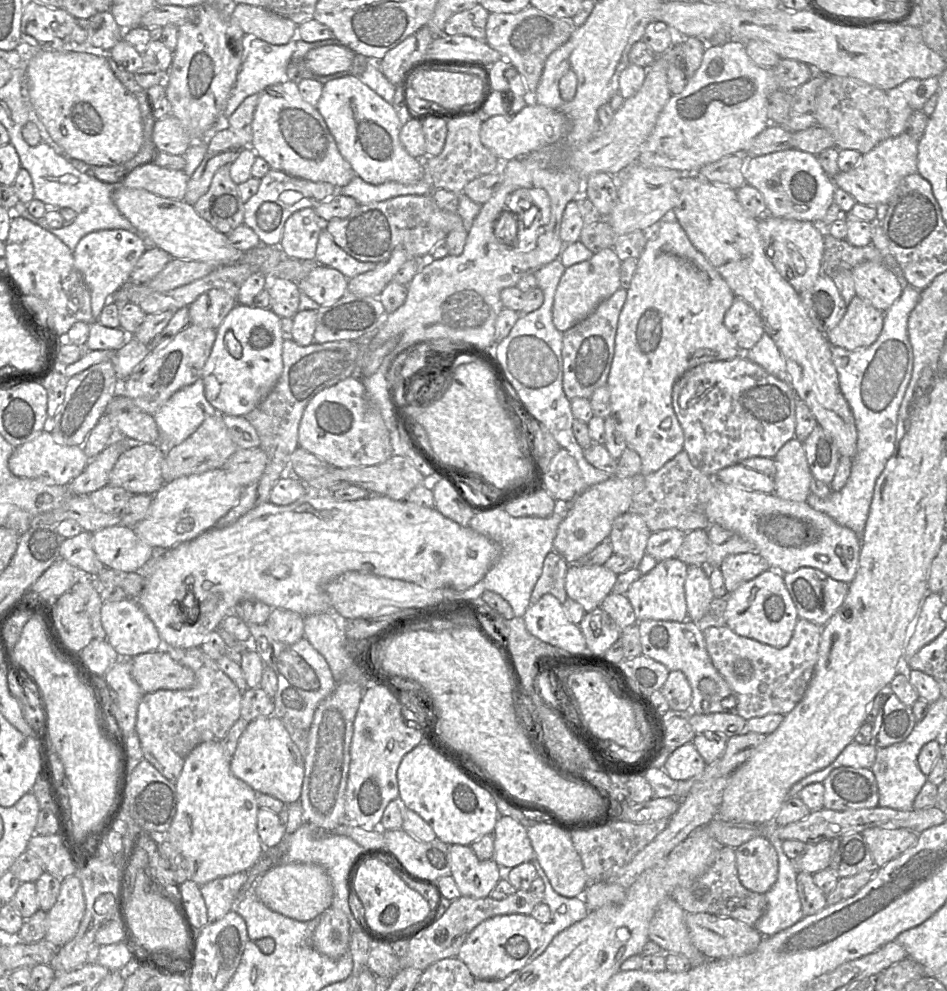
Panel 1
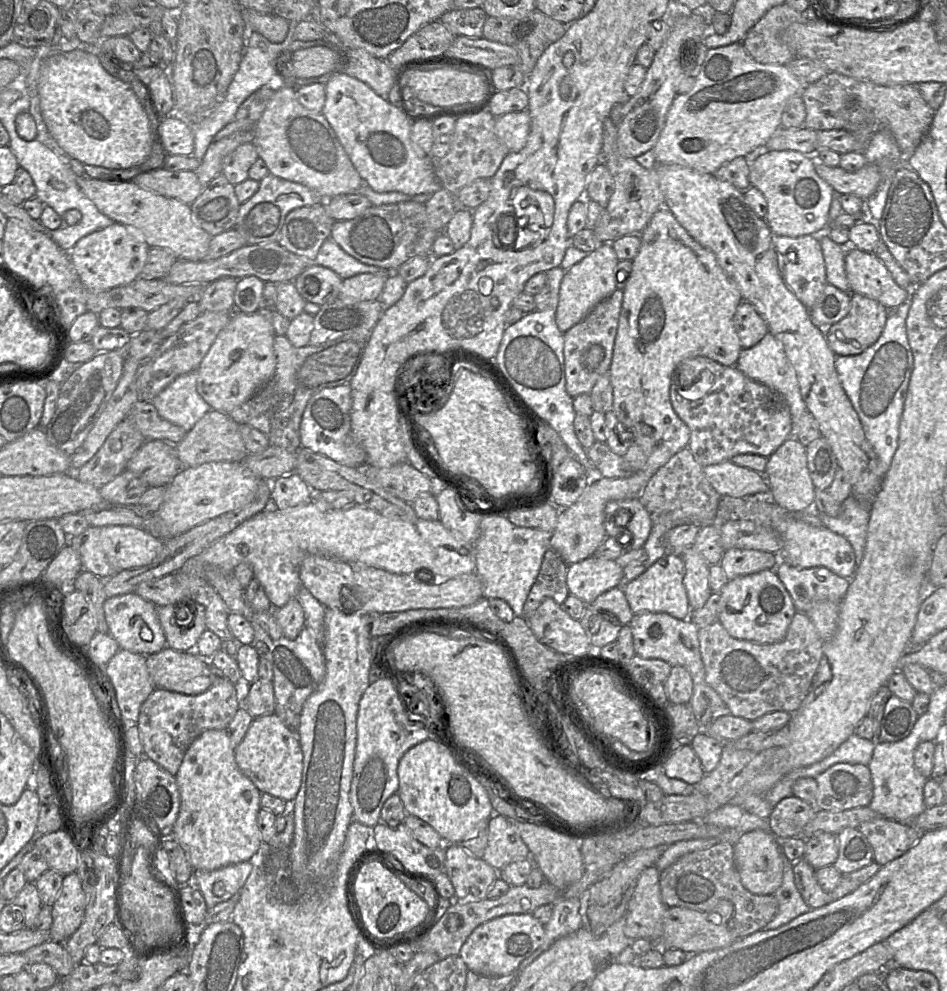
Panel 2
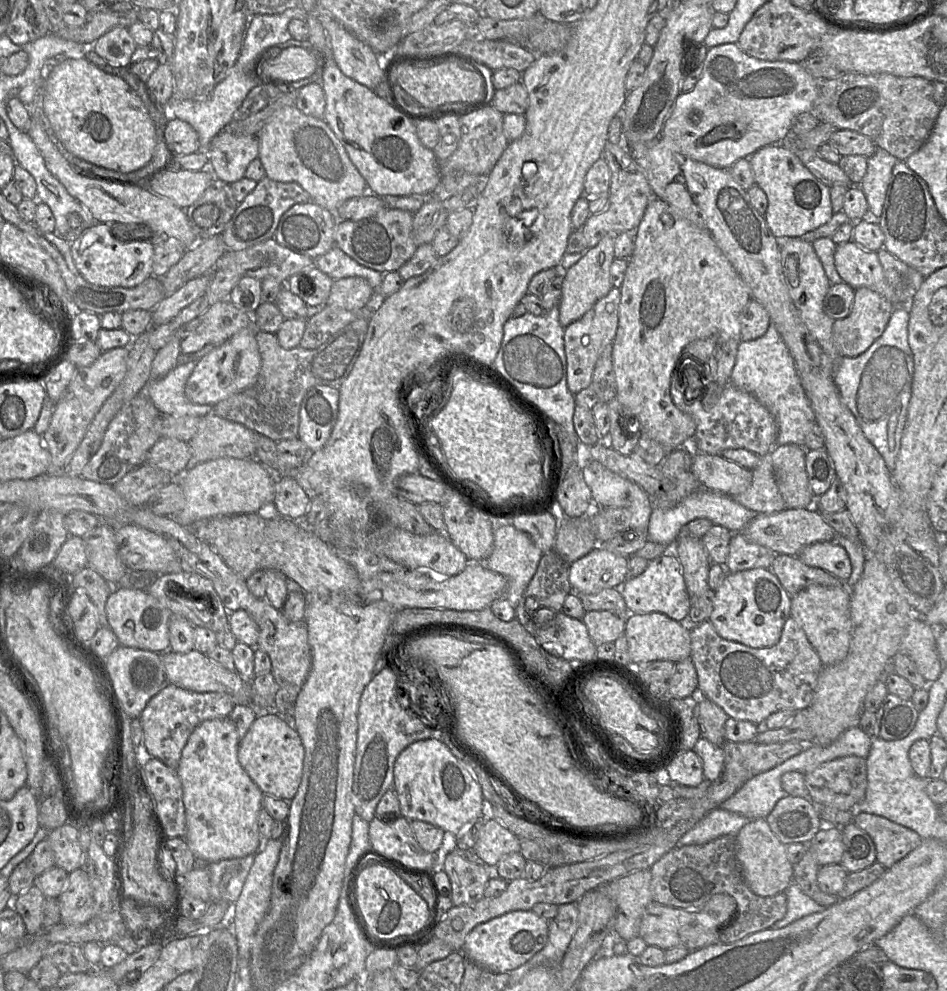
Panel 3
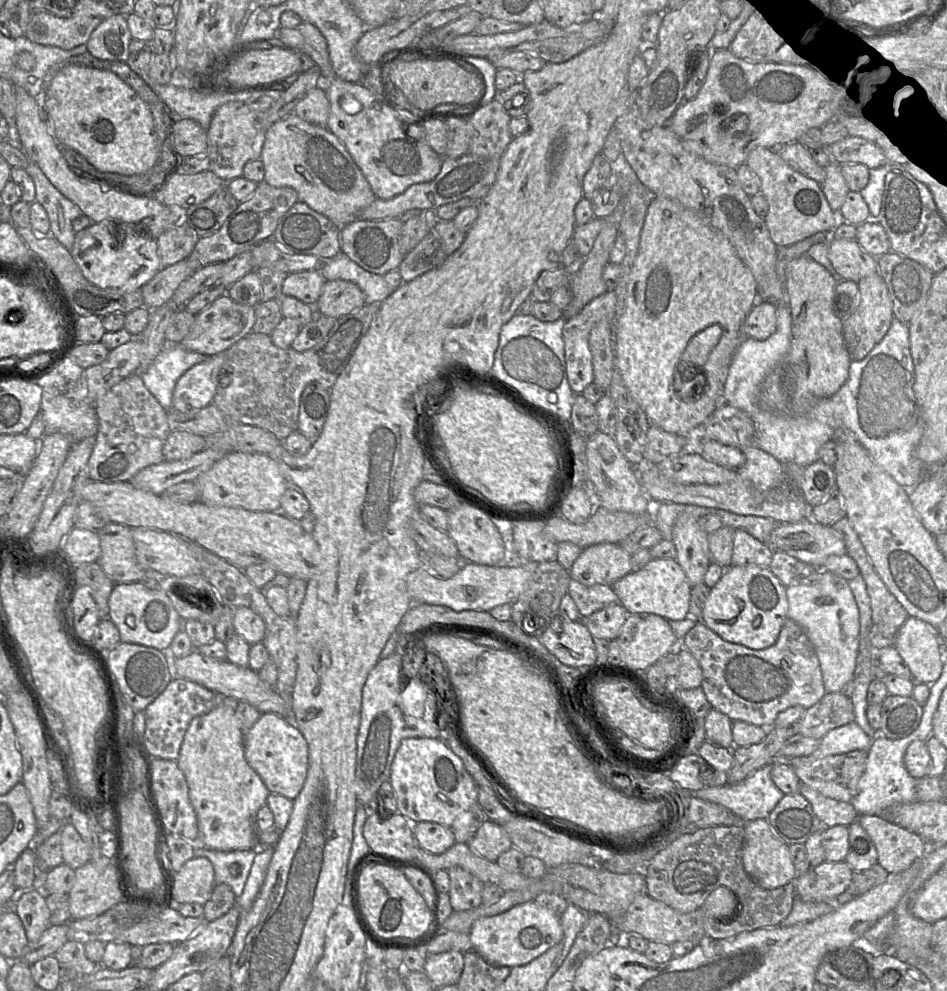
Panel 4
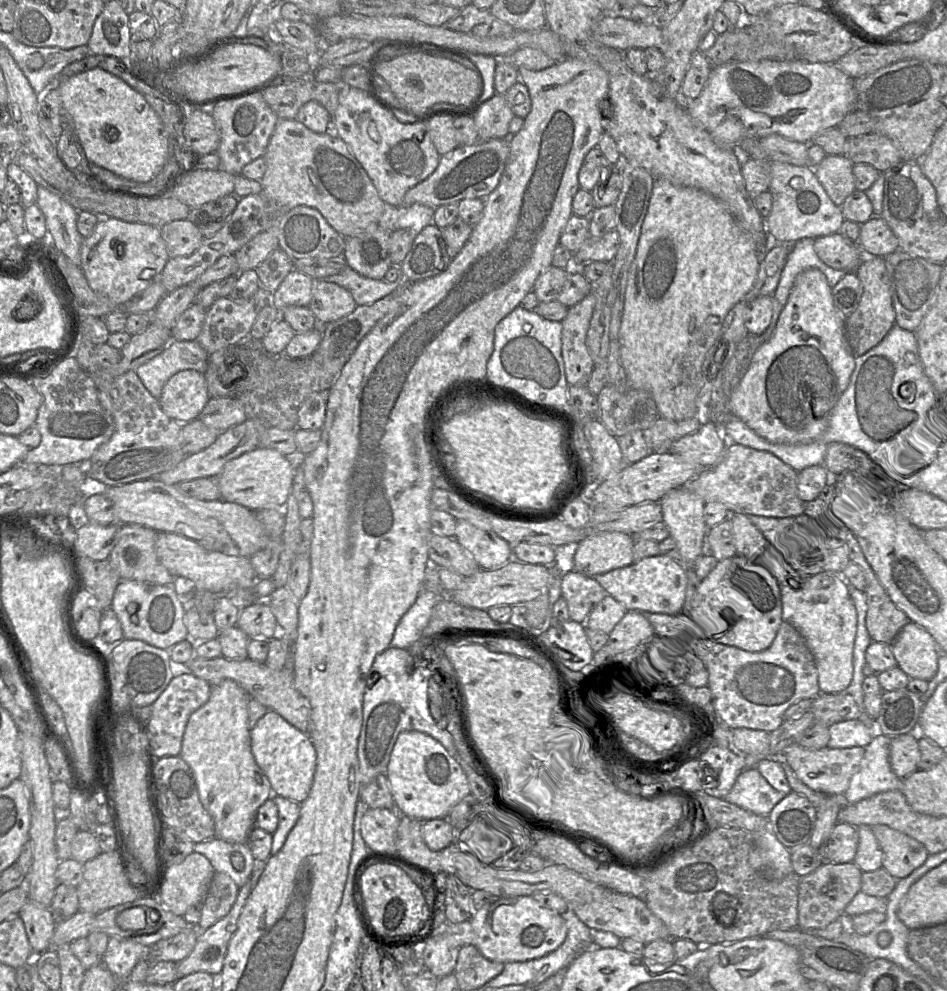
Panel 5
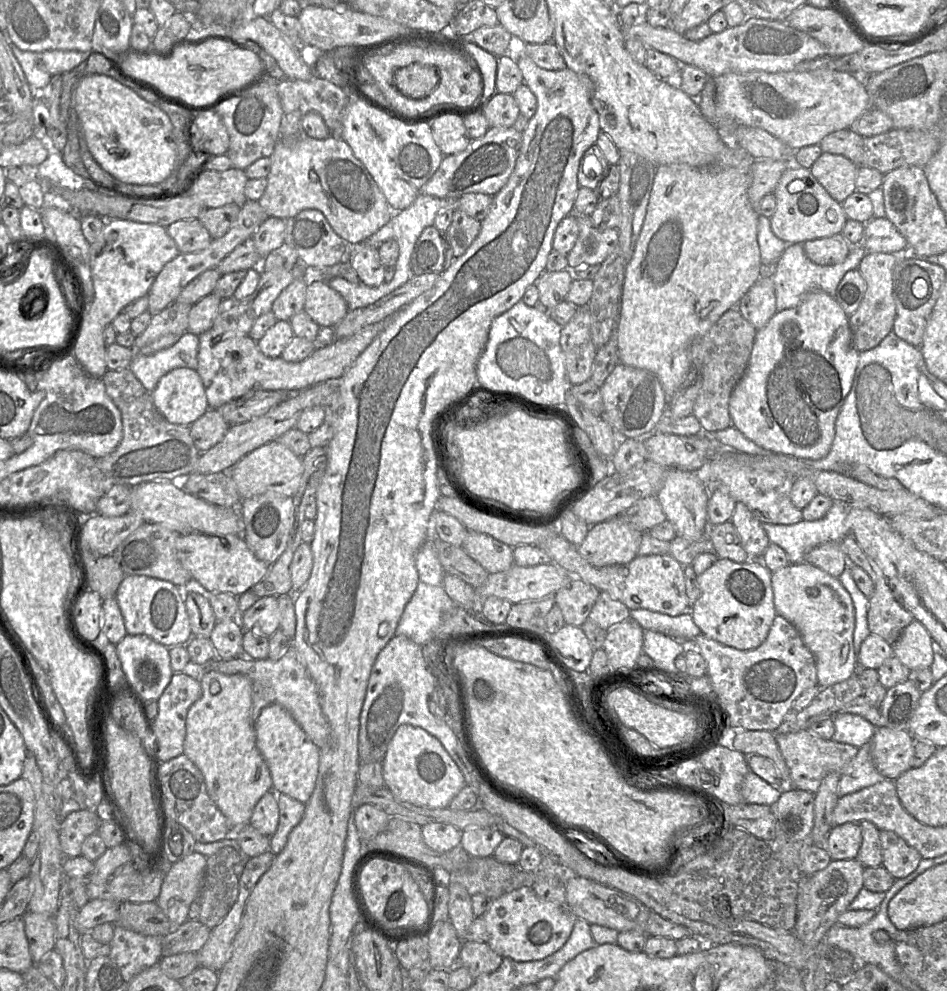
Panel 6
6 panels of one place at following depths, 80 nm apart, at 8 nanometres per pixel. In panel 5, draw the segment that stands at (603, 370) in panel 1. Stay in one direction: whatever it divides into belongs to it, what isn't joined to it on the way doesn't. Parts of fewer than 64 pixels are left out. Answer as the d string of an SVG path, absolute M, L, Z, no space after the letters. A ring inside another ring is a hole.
M591 292L570 307L562 321L562 357L570 386L586 386L593 371L594 362L586 345L586 336L594 306L595 296Z

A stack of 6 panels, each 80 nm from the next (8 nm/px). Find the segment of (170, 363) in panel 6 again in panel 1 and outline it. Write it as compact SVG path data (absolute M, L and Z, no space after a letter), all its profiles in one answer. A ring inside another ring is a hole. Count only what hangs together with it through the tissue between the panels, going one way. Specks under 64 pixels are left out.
M201 378L186 386L160 407L153 415L158 427L158 444L170 450L192 435L203 421L218 413L206 400Z

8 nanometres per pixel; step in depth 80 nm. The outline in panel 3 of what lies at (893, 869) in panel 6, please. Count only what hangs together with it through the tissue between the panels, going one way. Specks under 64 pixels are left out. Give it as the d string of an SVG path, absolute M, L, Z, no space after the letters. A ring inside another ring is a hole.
M856 811L853 822L871 837L876 848L876 862L880 863L885 869L892 867L896 862L906 857L923 840L913 830L879 815Z

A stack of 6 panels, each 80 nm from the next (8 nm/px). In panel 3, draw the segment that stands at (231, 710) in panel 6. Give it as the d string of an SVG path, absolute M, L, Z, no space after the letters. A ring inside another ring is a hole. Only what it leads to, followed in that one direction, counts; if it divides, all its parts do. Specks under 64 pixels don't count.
M227 718L205 720L195 727L181 753L176 768L182 784L187 833L185 840L199 864L255 854L262 840L257 820L262 808L263 792L252 781L238 761L240 739L234 723Z

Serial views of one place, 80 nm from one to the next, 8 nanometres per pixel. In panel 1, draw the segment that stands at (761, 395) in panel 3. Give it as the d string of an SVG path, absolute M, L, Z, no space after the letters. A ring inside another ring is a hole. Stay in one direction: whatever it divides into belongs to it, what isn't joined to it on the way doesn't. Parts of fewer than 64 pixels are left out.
M764 333L756 345L748 352L744 352L744 355L771 375L788 382L786 361L768 334Z

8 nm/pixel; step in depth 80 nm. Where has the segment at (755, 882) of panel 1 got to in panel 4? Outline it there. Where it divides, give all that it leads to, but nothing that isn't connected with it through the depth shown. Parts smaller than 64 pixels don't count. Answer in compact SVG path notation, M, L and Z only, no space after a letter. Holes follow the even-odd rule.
M756 819L744 824L744 846L742 853L746 873L762 888L777 889L794 882L797 873L791 860L789 846L779 839L767 819Z

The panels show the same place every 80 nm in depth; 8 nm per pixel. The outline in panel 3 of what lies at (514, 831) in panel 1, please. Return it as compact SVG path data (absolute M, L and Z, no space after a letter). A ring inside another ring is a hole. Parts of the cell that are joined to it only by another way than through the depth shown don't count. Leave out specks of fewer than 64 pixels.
M489 817L472 850L485 865L495 868L504 855L520 852L520 840L493 817Z

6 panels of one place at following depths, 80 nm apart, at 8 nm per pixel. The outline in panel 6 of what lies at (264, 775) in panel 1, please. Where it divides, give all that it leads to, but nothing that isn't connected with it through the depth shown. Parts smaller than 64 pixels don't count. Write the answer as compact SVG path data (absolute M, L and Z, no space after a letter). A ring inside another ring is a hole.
M280 704L263 708L254 722L256 745L272 777L273 790L306 804L316 785L320 748L312 742L301 726Z

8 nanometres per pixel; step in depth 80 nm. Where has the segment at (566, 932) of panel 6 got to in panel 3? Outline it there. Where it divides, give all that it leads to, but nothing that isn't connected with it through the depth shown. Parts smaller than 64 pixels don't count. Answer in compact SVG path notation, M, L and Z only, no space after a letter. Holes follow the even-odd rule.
M512 911L478 924L467 935L461 949L470 960L494 973L510 973L541 951L548 942L549 921L533 911Z

